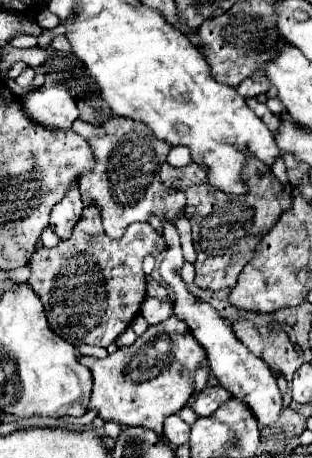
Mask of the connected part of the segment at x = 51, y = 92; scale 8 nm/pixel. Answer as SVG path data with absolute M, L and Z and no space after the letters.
M43 87L39 91L23 95L21 101L27 115L49 129L67 129L73 125L75 119L79 119L77 99L61 87Z

